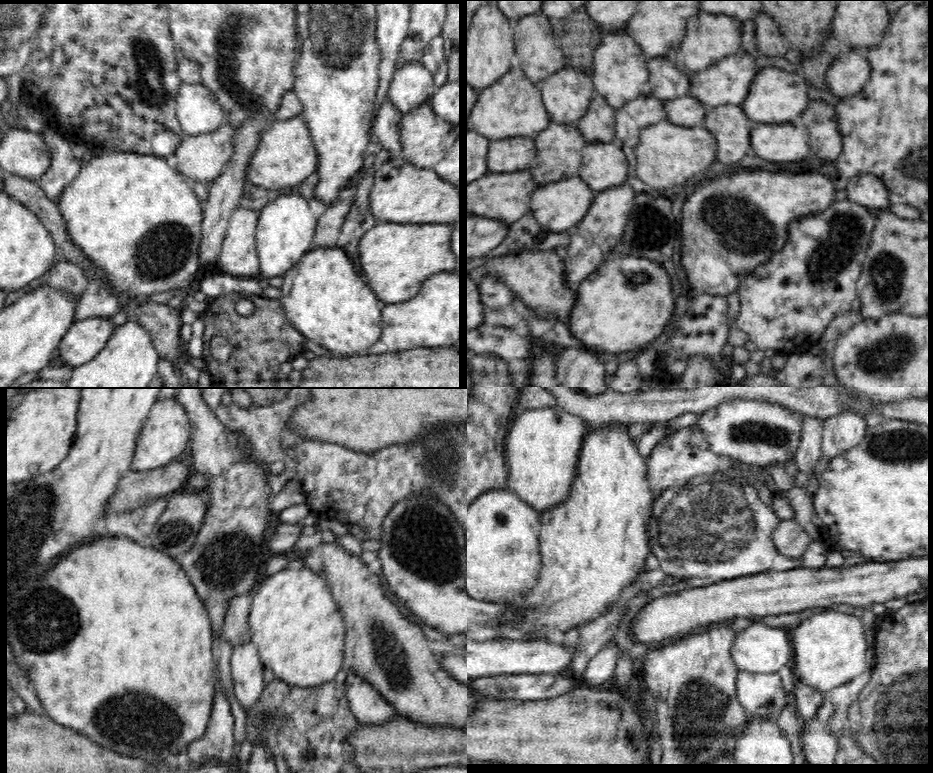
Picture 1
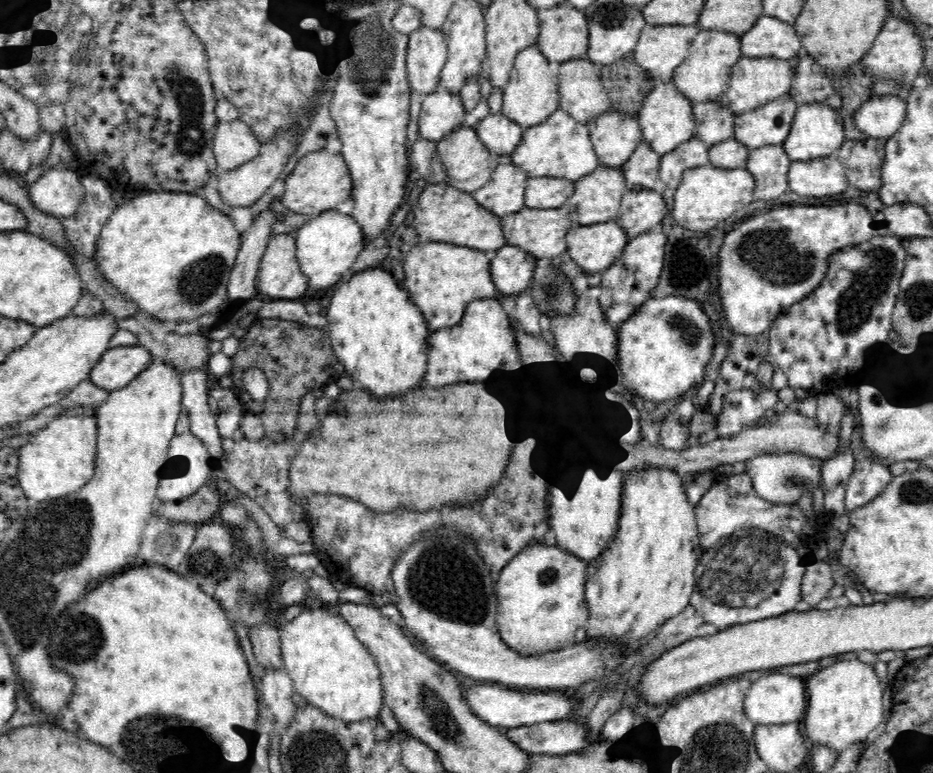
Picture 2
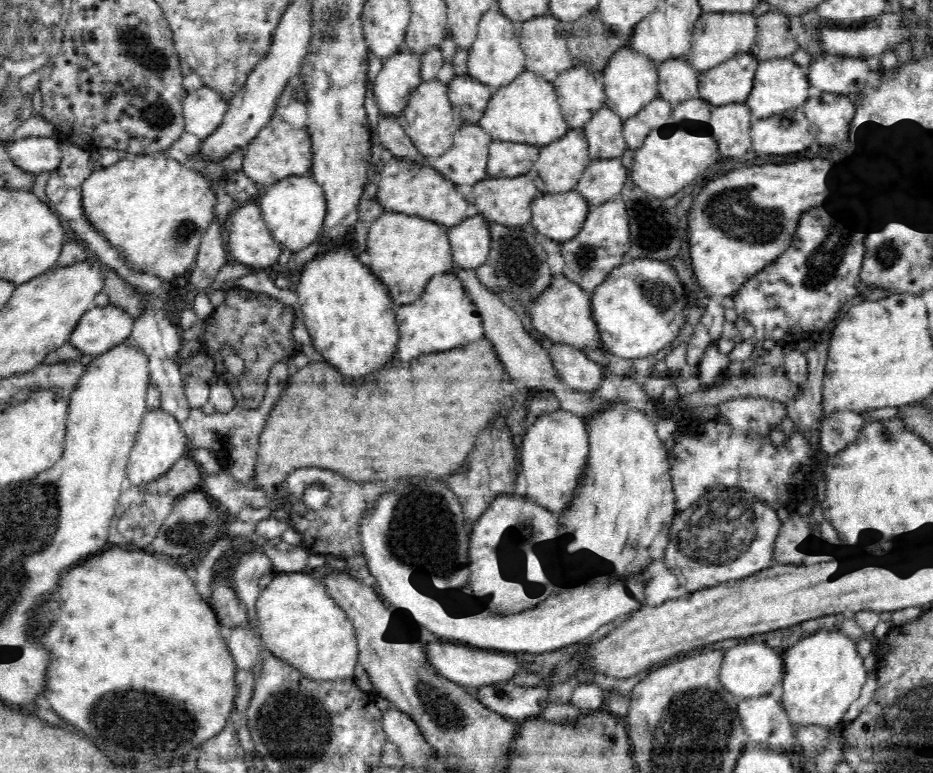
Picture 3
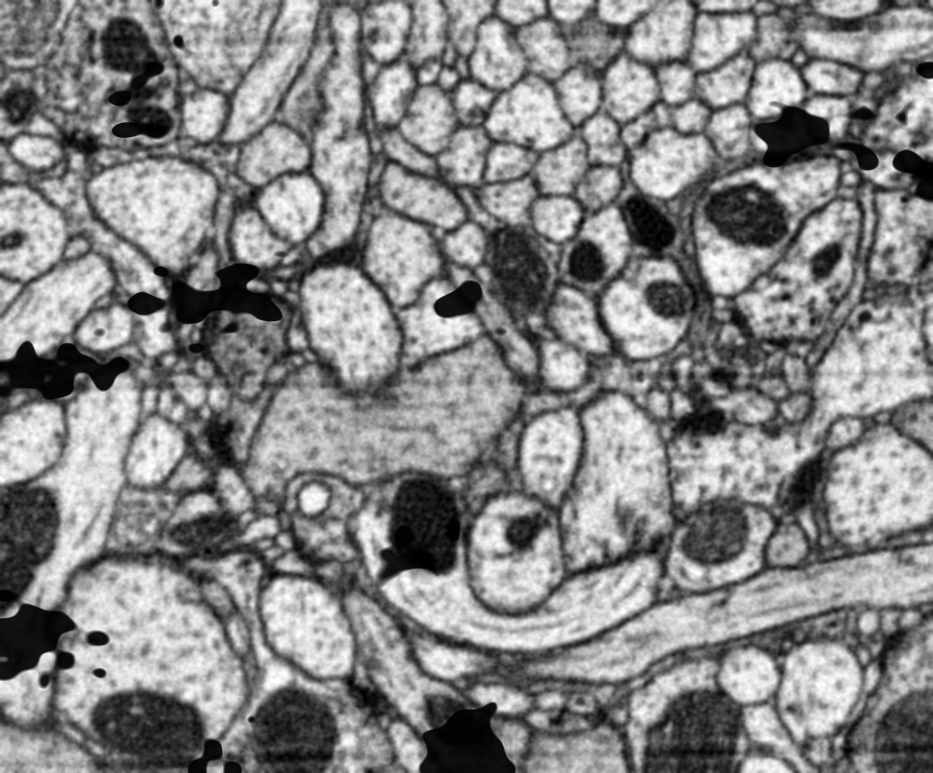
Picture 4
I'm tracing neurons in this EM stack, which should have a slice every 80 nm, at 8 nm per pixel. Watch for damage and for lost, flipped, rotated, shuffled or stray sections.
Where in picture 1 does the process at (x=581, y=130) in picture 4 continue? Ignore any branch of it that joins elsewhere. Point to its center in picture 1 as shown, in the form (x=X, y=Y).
(x=599, y=126)

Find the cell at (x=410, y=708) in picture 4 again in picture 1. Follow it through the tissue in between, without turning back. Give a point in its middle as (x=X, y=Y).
(x=378, y=643)

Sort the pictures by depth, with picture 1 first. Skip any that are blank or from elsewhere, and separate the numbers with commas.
1, 2, 3, 4

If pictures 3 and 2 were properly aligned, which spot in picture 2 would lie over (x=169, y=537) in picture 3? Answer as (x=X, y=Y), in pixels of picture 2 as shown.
(x=199, y=563)

